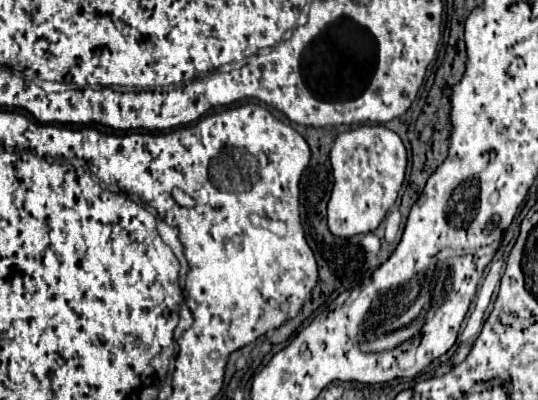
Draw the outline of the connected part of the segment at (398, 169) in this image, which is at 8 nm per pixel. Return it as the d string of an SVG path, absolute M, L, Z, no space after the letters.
M360 125L340 133L330 151L334 187L328 201L328 229L336 237L374 231L394 205L406 173L406 147L384 125Z

